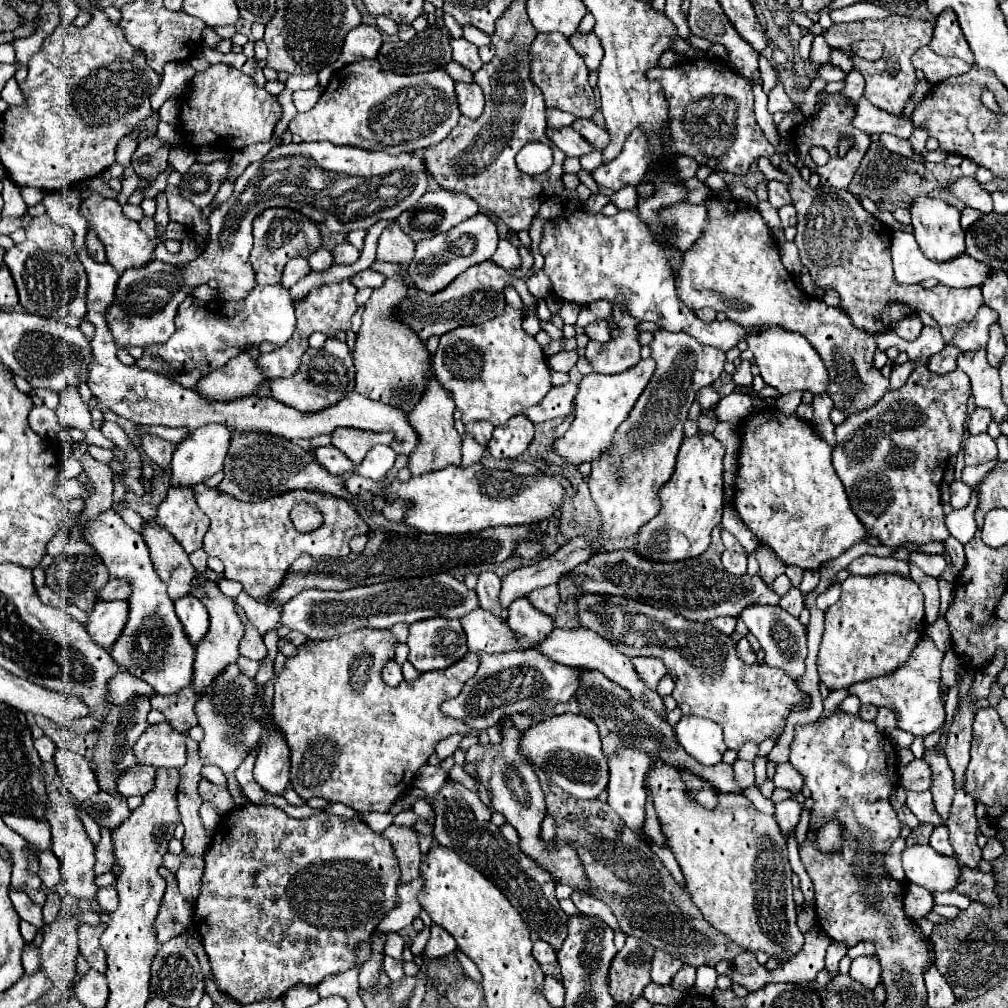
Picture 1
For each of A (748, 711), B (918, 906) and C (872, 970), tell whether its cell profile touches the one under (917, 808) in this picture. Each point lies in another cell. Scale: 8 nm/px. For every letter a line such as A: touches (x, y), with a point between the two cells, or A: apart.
A: apart
B: apart
C: apart

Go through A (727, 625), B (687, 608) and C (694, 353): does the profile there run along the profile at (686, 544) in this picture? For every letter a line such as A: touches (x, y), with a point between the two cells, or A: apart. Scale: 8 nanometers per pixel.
A: apart
B: touches (678, 560)
C: touches (661, 487)

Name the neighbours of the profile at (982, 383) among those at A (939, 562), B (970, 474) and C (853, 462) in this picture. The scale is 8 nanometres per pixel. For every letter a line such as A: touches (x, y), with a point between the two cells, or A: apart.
A: apart
B: apart
C: touches (968, 379)

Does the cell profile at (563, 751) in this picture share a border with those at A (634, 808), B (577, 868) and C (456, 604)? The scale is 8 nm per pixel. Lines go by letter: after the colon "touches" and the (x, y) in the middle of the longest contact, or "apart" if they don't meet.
A: touches (608, 773)
B: touches (521, 755)
C: apart

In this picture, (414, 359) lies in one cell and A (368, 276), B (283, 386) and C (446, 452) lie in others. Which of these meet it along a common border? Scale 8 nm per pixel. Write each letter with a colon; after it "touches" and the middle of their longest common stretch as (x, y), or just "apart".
A: touches (381, 285)
B: touches (354, 371)
C: touches (423, 389)

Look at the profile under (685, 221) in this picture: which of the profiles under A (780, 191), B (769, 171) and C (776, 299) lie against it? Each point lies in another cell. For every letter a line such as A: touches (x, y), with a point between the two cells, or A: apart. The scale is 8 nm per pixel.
A: apart
B: apart
C: touches (703, 229)

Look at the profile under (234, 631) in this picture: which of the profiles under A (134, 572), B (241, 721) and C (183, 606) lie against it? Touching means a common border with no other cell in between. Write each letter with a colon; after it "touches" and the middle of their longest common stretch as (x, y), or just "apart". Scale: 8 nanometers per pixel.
A: touches (193, 666)
B: touches (216, 677)
C: touches (207, 614)

